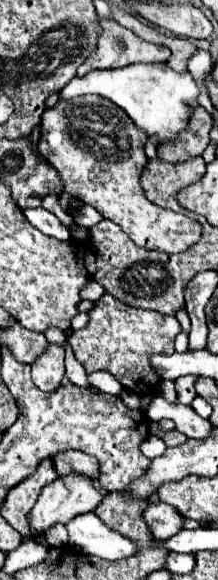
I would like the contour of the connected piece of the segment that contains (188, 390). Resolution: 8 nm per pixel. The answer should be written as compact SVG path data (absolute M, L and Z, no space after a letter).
M183 376L175 382L175 388L177 388L177 396L179 396L179 404L191 404L195 398L197 398L197 392L195 392L195 376Z

